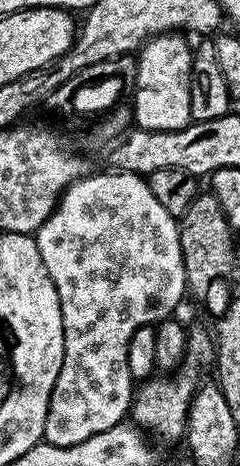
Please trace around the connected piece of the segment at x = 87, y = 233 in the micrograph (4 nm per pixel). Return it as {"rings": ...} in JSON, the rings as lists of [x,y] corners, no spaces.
{"rings":[[[111,171],[112,173],[96,173],[82,177],[75,181],[74,184],[65,189],[60,201],[56,204],[56,210],[50,214],[46,219],[46,223],[42,223],[42,227],[36,230],[34,236],[36,239],[36,246],[42,255],[42,263],[46,263],[46,271],[50,275],[50,279],[54,283],[54,287],[58,291],[58,303],[62,307],[62,327],[64,328],[64,354],[62,355],[62,367],[58,371],[58,379],[54,383],[54,391],[50,395],[50,403],[46,411],[46,423],[44,424],[43,440],[50,445],[57,445],[58,447],[70,447],[82,443],[86,439],[90,439],[94,435],[98,435],[102,431],[110,431],[110,427],[121,424],[129,416],[132,408],[132,400],[134,394],[134,382],[130,375],[130,363],[126,363],[126,351],[130,347],[130,339],[134,335],[134,331],[138,327],[146,327],[147,325],[155,326],[157,323],[164,320],[165,317],[173,316],[174,311],[180,305],[180,300],[186,297],[186,274],[184,272],[184,260],[182,259],[182,247],[180,246],[180,227],[177,218],[170,215],[170,211],[166,211],[166,207],[162,207],[162,203],[158,203],[158,199],[154,199],[154,191],[150,191],[147,180],[139,173],[126,173],[123,171]]]}

